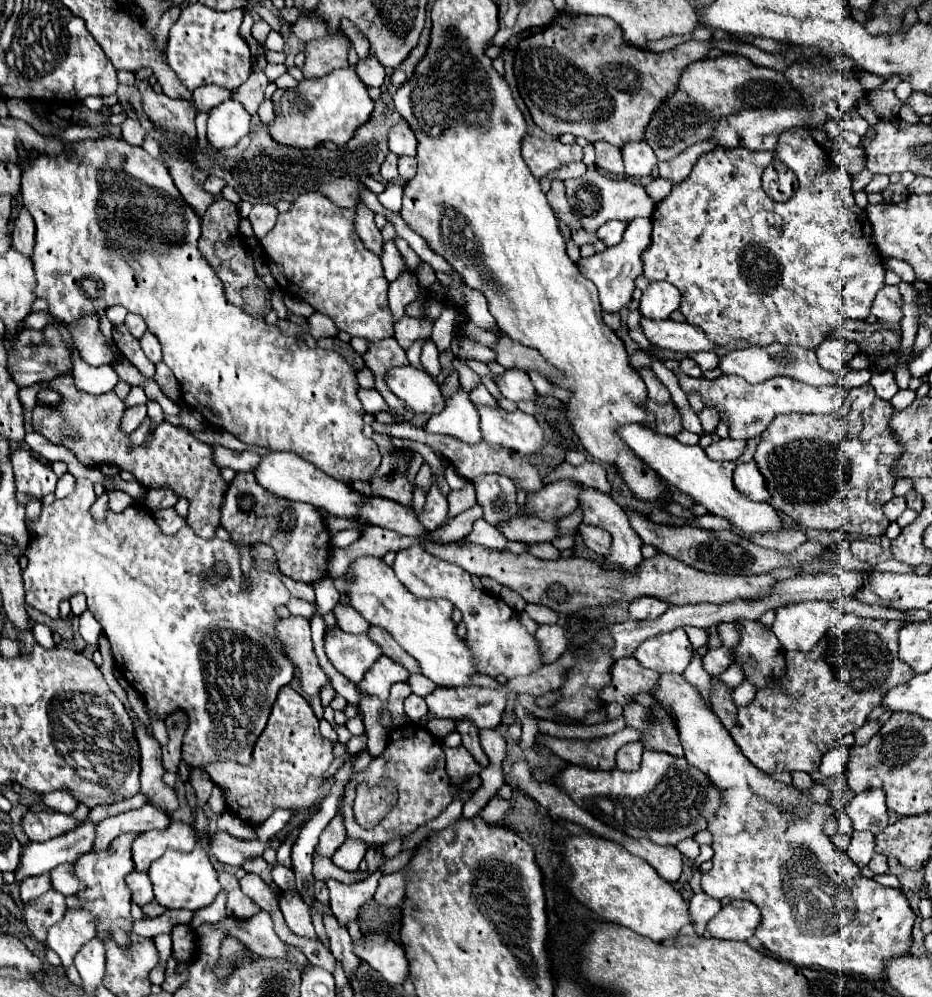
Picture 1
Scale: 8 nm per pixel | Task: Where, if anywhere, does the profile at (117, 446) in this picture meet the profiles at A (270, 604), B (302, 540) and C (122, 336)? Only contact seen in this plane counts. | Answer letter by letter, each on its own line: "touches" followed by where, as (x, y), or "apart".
A: touches (197, 532)
B: touches (221, 504)
C: apart

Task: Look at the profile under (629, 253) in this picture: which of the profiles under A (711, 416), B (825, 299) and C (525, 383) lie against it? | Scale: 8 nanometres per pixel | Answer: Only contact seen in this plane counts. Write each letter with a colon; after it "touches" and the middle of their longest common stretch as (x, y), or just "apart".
A: apart
B: touches (648, 245)
C: apart

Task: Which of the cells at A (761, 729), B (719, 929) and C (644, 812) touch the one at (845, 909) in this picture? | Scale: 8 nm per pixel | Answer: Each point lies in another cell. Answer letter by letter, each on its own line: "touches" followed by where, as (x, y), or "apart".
A: touches (745, 755)
B: touches (756, 906)
C: touches (710, 782)

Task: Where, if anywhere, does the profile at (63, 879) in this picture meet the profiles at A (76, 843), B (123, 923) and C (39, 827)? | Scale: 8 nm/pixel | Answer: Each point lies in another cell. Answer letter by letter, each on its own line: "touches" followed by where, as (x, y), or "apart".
A: touches (59, 865)
B: touches (77, 879)
C: apart

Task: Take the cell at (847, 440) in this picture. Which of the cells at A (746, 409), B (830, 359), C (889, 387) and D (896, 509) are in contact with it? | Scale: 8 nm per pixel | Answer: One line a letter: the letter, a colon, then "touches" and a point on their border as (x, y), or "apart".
A: touches (806, 413)
B: apart
C: touches (876, 393)
D: touches (883, 510)

